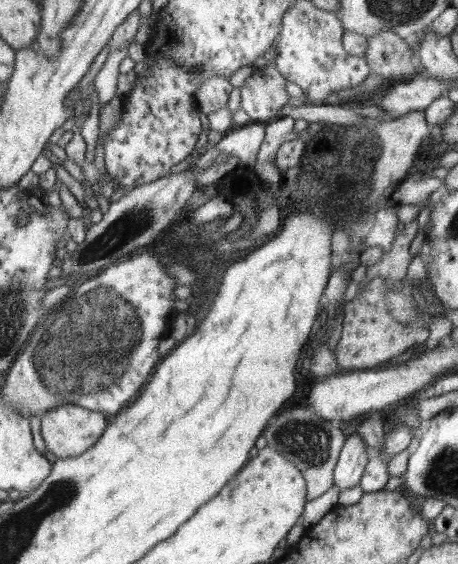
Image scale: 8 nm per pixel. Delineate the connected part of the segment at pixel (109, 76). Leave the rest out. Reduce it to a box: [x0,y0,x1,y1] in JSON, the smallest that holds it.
[92,48,128,107]

